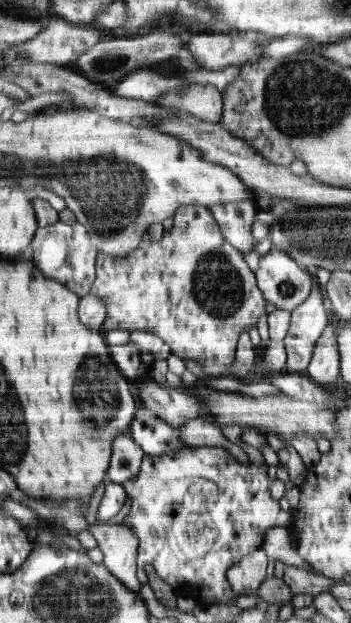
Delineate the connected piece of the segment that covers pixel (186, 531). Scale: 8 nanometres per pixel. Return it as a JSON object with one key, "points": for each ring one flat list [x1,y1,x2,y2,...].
{"points":[[217,445,186,447,172,455,153,456,145,454,138,475,122,483,124,489,127,490,127,497,132,501,128,515,124,517,123,525,130,527,130,530,138,537,137,577,141,584,148,584,148,581,150,581,149,576,154,573,173,589,180,589,180,587,186,589,188,587,188,595,192,595,192,598,204,606,211,604,221,605,222,603,230,604,230,602,235,600,238,595,233,591,233,587,229,583,228,569,232,569,237,564,240,564,245,556,250,558,256,551,260,551,260,545,264,541,264,535,266,535,266,531,270,527,286,527,293,519,293,513,283,510,280,502,270,497,266,472,268,472,268,463,263,462,257,466,251,462,249,465,245,465,239,462,227,449,218,447]]}

